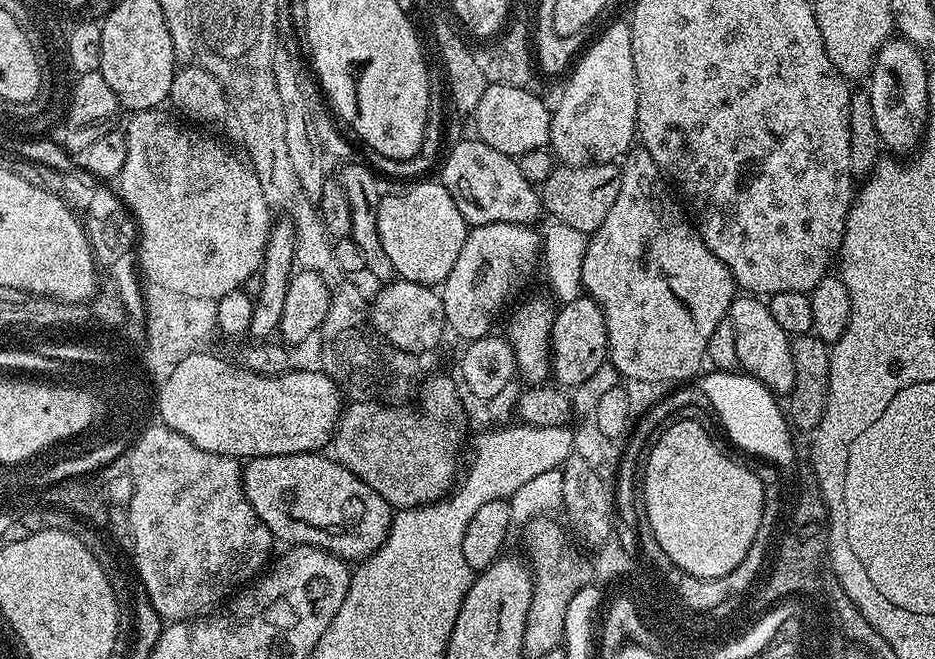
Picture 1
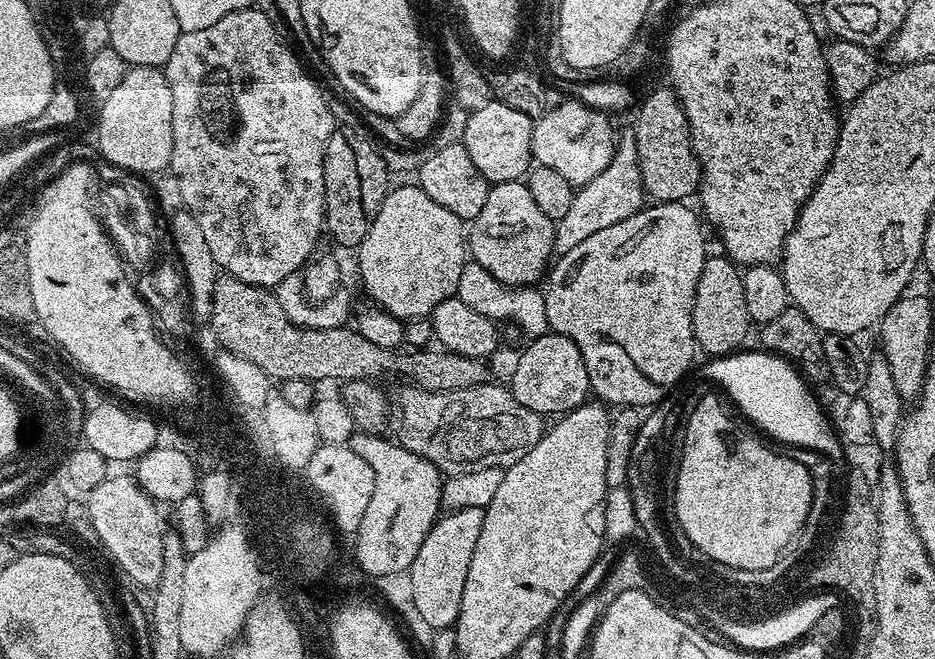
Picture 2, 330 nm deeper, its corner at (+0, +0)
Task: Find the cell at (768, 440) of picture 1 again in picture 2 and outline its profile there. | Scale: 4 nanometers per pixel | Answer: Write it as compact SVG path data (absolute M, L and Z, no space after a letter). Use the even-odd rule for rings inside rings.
M763 350L746 351L709 359L702 370L703 376L718 384L760 432L768 428L772 434L784 438L791 448L815 452L839 463L843 452L831 419L810 392L804 377L783 357Z

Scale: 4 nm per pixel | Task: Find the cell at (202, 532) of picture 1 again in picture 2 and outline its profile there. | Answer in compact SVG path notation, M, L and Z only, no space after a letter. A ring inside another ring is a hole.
M109 475L106 480L92 492L87 493L86 505L88 507L87 521L92 524L92 532L101 539L107 550L114 554L131 572L131 577L136 577L144 590L155 589L163 570L162 540L166 529L164 516L160 513L161 505L153 500L131 475Z

